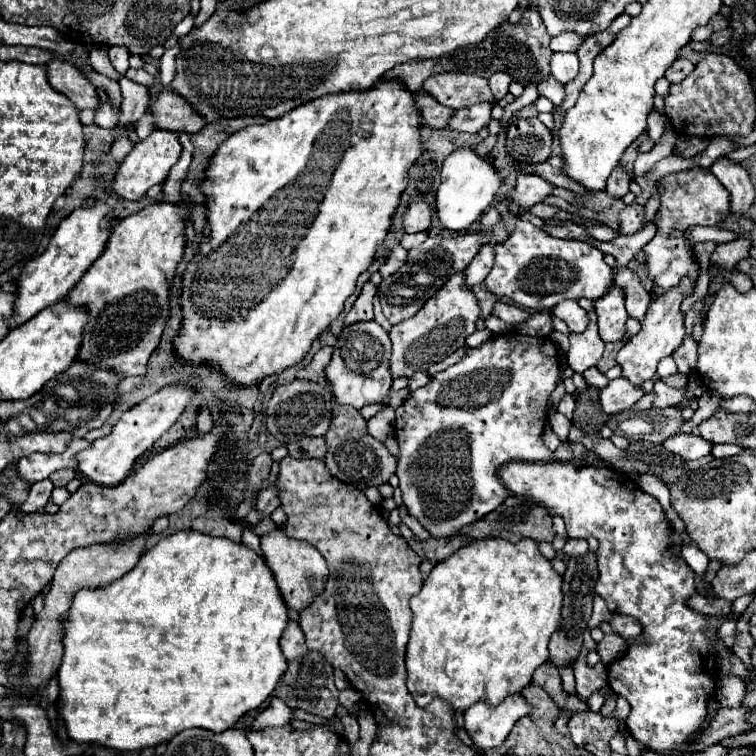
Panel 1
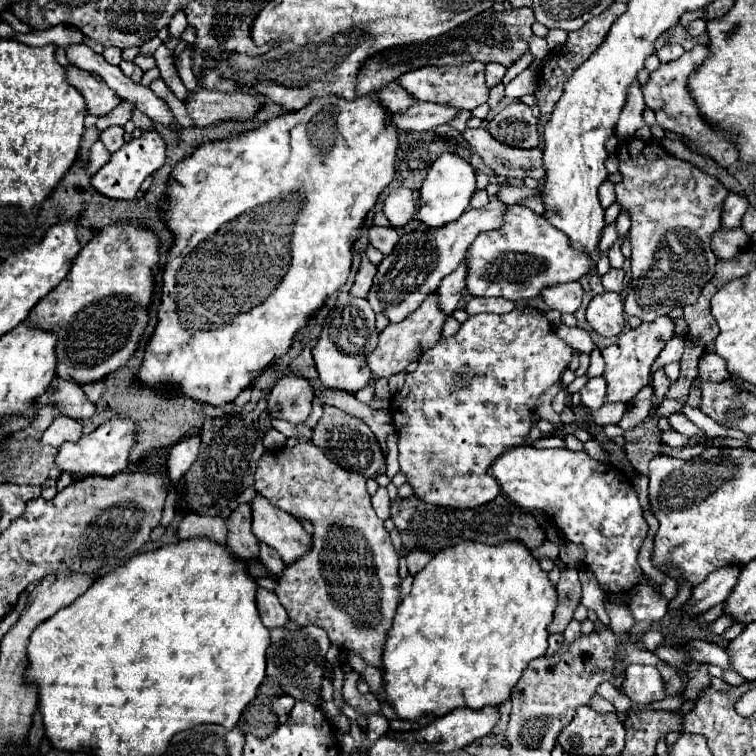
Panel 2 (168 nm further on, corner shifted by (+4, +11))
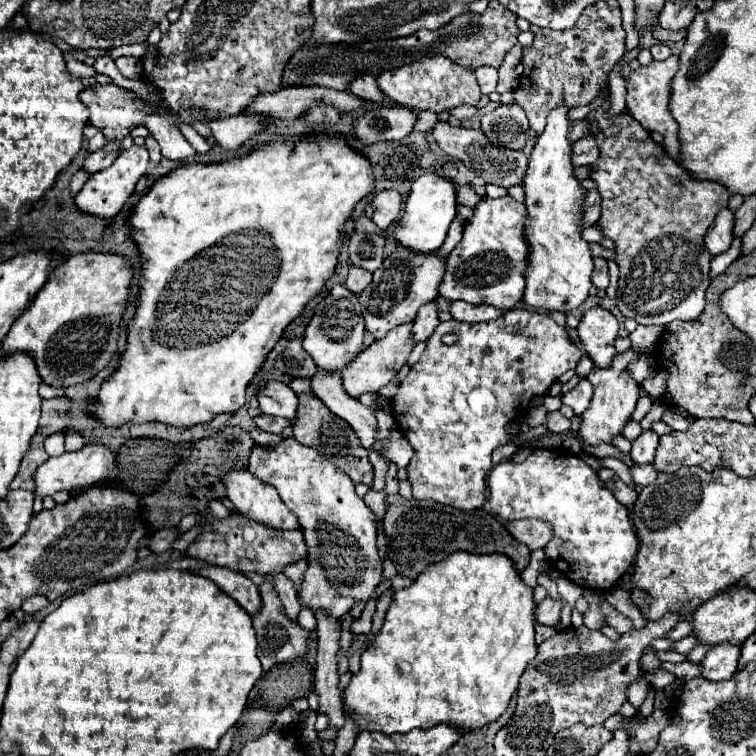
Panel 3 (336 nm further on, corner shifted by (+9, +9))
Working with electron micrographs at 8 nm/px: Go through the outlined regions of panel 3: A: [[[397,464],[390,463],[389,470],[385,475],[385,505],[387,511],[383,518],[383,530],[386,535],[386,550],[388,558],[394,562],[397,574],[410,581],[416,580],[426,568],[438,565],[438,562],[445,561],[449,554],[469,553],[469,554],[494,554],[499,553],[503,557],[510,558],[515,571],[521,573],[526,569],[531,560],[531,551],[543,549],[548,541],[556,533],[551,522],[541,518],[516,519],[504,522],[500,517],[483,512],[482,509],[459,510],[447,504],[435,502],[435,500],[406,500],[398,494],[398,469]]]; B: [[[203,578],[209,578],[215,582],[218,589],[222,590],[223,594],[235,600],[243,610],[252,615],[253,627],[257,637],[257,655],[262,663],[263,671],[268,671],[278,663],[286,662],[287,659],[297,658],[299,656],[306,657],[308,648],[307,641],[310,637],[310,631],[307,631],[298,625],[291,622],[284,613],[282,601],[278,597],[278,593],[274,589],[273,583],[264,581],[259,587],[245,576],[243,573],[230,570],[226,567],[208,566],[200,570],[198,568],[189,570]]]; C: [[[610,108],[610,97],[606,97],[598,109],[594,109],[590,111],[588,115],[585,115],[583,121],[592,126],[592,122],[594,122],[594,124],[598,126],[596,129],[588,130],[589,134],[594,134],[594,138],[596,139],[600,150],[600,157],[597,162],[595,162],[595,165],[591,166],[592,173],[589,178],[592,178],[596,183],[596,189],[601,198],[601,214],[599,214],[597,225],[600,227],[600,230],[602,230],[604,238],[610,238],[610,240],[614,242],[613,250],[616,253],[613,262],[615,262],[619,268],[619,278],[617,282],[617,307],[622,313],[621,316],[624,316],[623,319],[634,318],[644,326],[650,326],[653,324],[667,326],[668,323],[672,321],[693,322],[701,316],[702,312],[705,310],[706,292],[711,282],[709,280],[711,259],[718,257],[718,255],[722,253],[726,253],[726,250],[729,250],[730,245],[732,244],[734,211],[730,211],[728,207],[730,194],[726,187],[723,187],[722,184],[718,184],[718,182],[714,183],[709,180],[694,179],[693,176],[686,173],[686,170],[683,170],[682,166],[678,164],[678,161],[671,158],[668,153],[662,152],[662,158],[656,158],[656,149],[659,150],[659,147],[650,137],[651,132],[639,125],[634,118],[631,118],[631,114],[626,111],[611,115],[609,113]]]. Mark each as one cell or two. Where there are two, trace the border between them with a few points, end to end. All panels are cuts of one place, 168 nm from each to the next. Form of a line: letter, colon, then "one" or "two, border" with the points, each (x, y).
A: two, border (504, 522), (503, 528), (515, 540), (520, 541), (531, 550)
B: two, border (258, 587), (260, 604), (253, 615)
C: two, border (727, 207), (724, 207), (713, 218), (702, 239), (702, 244), (711, 258)

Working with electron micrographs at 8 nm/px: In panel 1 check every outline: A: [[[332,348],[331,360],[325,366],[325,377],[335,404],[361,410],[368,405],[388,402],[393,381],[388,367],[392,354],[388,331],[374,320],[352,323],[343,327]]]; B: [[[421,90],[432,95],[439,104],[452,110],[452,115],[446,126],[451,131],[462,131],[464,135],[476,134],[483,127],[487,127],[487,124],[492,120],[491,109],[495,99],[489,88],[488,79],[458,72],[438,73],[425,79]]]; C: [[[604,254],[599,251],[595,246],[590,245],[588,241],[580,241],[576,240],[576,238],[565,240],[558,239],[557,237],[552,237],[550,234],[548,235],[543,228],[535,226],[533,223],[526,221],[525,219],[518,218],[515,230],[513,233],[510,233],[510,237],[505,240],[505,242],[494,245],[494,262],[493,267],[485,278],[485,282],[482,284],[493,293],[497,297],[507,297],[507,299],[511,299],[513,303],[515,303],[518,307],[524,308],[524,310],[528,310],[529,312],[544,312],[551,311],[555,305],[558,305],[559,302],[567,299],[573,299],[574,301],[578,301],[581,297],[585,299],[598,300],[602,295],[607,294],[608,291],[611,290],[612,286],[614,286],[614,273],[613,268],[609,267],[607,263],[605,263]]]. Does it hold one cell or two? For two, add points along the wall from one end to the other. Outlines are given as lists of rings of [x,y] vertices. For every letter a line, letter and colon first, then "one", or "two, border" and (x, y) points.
A: one
B: two, border (493, 103), (483, 101), (452, 110)
C: one

